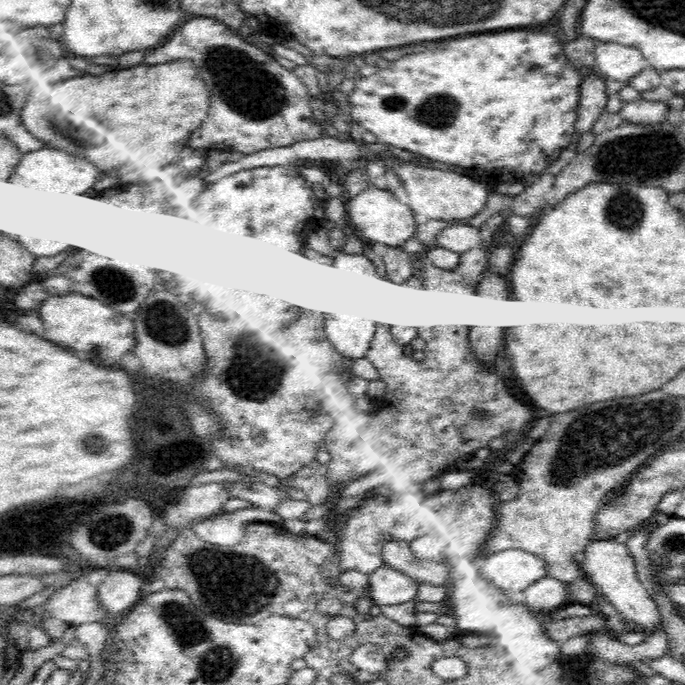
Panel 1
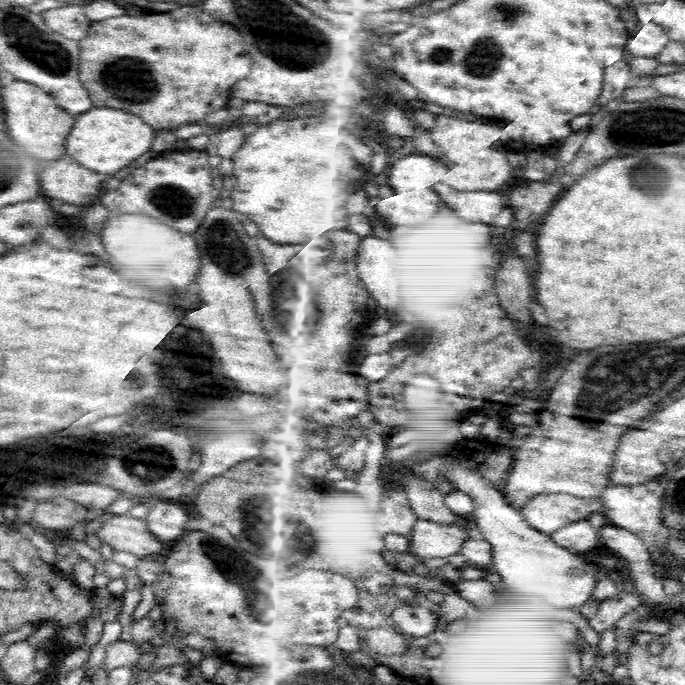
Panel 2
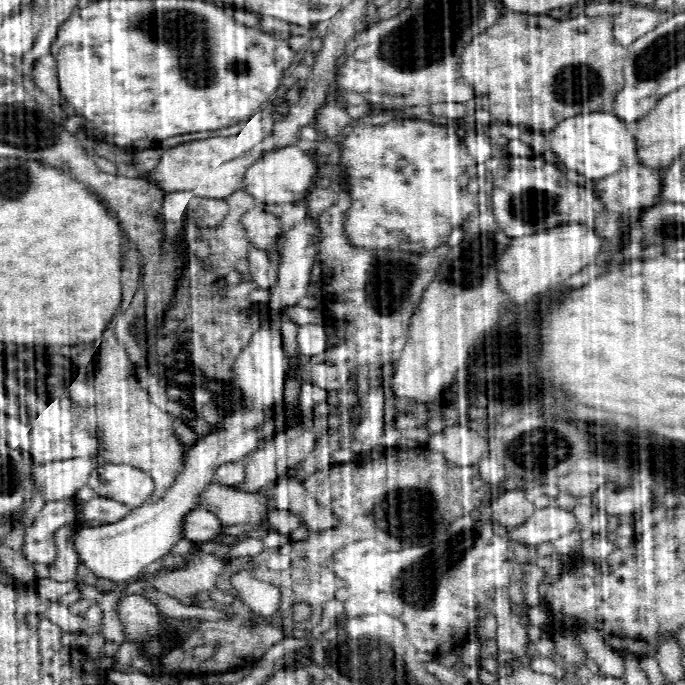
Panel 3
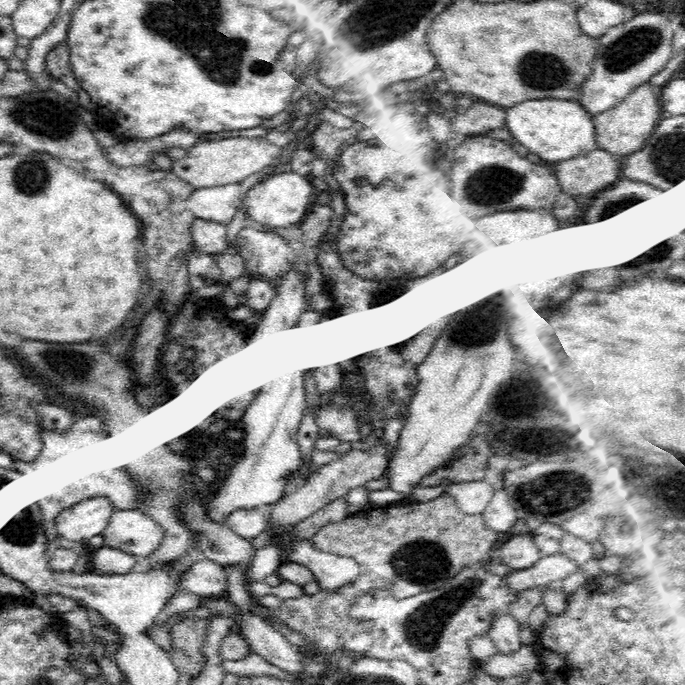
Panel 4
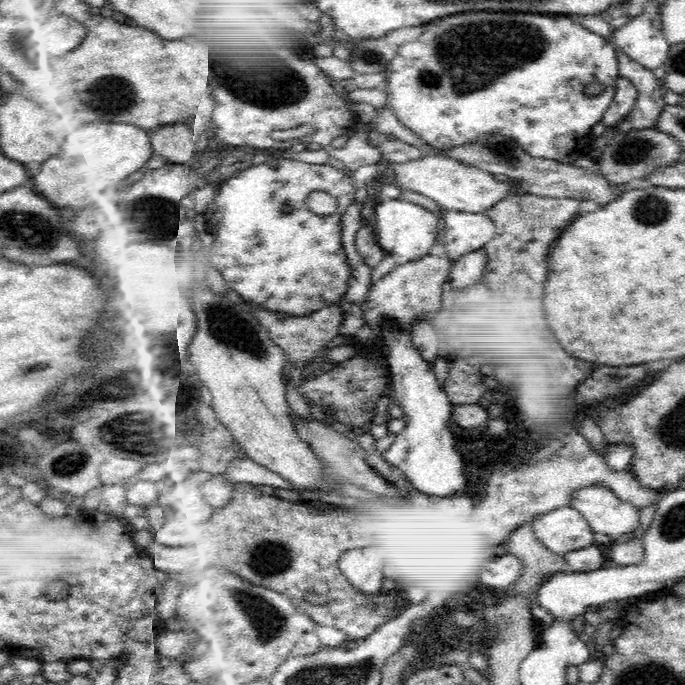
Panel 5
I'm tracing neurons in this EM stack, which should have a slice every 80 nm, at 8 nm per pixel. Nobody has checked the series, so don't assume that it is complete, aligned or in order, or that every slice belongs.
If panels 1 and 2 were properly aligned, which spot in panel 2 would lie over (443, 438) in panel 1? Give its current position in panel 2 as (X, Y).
(470, 378)

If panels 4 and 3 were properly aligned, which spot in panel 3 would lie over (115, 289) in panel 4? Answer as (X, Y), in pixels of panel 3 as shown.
(93, 296)

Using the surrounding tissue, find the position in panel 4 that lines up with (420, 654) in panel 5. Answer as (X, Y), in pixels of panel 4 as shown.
(275, 664)

